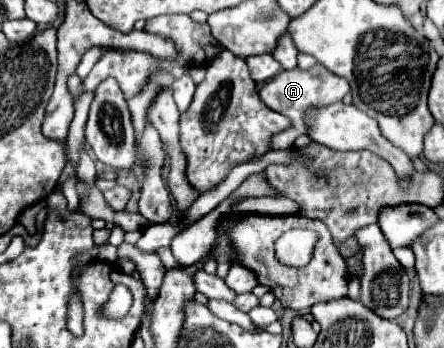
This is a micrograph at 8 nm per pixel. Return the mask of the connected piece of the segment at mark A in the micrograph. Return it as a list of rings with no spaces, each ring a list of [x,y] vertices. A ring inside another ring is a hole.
[[[313,65],[311,69],[303,71],[303,69],[291,69],[291,71],[281,71],[279,75],[275,75],[271,81],[267,81],[261,91],[259,97],[261,101],[273,109],[279,111],[283,115],[287,115],[291,119],[291,129],[287,129],[285,133],[275,135],[275,139],[271,141],[273,149],[289,149],[293,147],[293,141],[301,135],[301,113],[305,113],[309,107],[323,107],[323,105],[331,105],[343,99],[343,95],[349,93],[349,83],[347,79],[331,73],[329,69],[325,69],[323,65]]]

